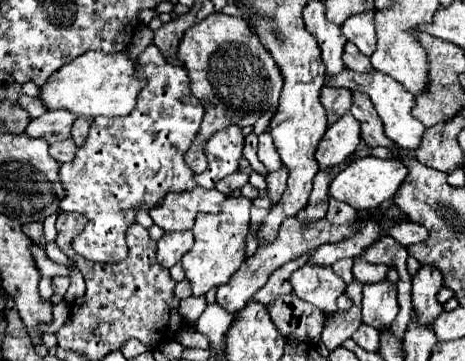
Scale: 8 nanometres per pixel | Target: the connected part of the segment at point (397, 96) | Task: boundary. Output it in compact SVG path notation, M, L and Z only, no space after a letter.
M342 69L338 75L324 75L326 77L326 83L332 85L332 87L346 87L350 91L362 91L362 93L368 93L368 97L372 99L382 123L384 123L384 129L386 129L386 137L392 139L396 145L404 147L404 149L412 149L416 151L418 145L420 145L420 139L422 139L422 133L424 133L424 125L412 115L412 107L414 107L414 95L410 95L398 81L394 81L392 77L386 77L378 71L374 71L376 75L370 75L370 73L356 73L356 71L350 71L350 69Z

